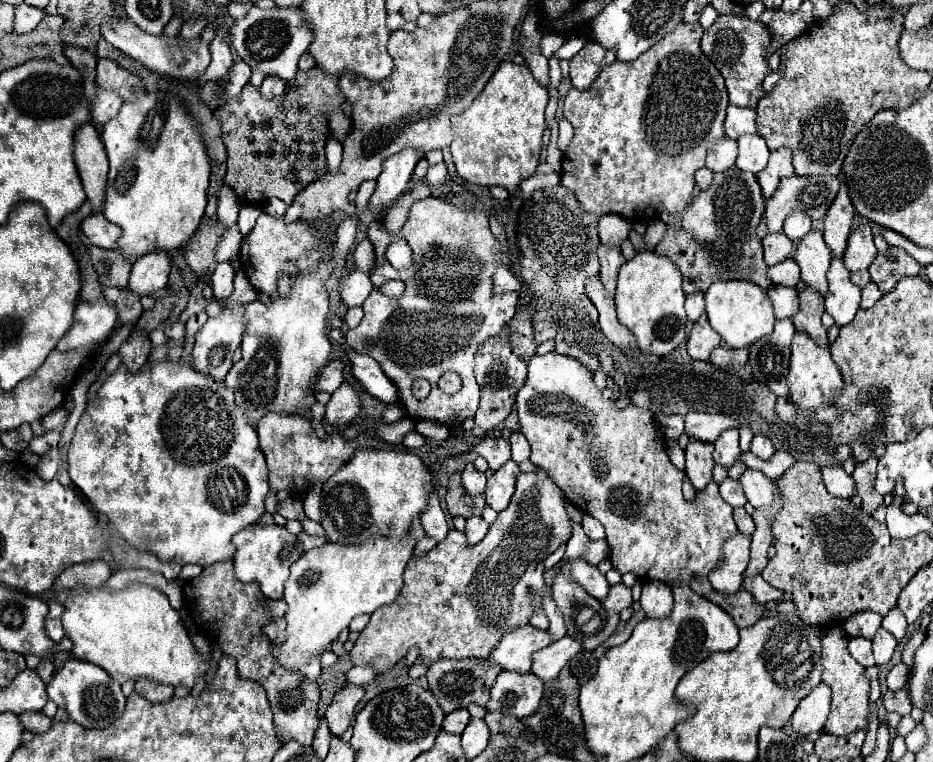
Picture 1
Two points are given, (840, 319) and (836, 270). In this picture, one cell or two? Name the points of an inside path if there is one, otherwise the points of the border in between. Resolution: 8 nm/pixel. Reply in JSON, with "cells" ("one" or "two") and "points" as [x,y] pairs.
{"cells":"one","points":[[837,314],[837,301]]}

